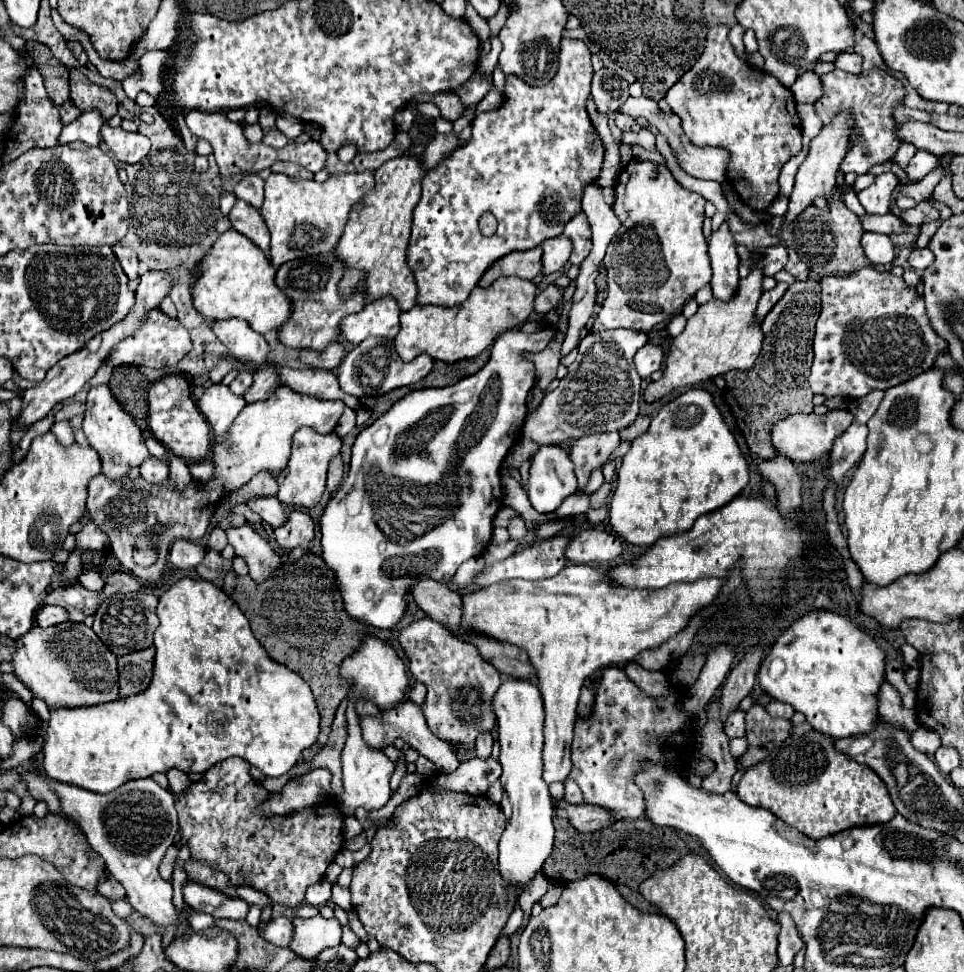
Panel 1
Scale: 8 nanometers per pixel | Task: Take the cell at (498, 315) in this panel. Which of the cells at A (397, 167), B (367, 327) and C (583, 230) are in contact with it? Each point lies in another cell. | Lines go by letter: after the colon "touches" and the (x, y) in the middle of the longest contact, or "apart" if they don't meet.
A: touches (409, 308)
B: touches (399, 325)
C: apart

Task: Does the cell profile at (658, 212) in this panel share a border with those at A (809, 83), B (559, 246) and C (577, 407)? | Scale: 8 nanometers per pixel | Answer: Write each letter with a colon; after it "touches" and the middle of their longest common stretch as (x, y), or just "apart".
A: apart
B: apart
C: touches (621, 327)

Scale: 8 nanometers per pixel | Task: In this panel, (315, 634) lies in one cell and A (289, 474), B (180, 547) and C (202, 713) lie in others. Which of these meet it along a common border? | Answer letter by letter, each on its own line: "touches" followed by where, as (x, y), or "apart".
A: apart
B: apart
C: touches (285, 666)

